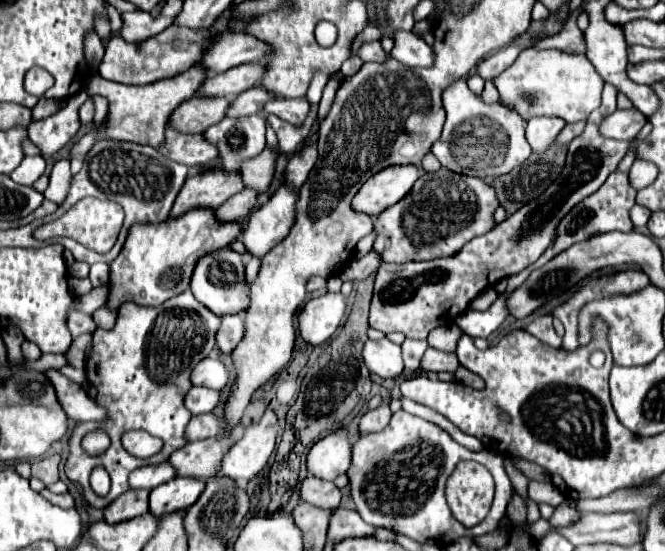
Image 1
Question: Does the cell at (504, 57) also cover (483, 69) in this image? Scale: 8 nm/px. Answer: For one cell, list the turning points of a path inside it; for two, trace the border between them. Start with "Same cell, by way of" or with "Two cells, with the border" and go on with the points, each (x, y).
Same cell, by way of (493, 60)

